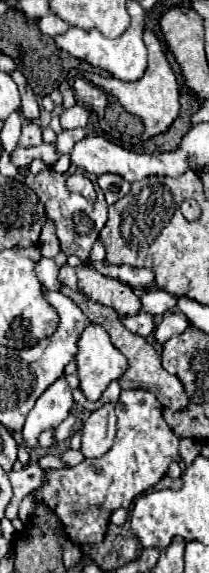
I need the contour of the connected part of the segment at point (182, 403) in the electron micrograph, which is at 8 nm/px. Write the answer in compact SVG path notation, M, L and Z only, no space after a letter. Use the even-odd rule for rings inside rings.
M66 286L62 288L62 292L64 292L66 296L70 296L70 298L82 308L82 312L88 316L88 320L90 320L92 324L100 324L100 326L110 334L112 344L128 358L128 364L130 364L130 366L128 366L126 374L118 380L122 388L142 388L142 390L148 390L148 392L152 392L152 394L158 398L158 402L160 402L164 408L172 408L172 410L186 410L186 408L188 408L188 396L186 396L186 392L184 392L182 382L180 382L176 376L168 374L168 372L162 368L158 352L154 350L152 344L146 342L146 338L128 332L128 330L122 326L120 316L118 316L112 308L106 308L106 306L96 304L96 302L92 302L92 300L84 300L82 292L70 290L70 288L66 288Z

